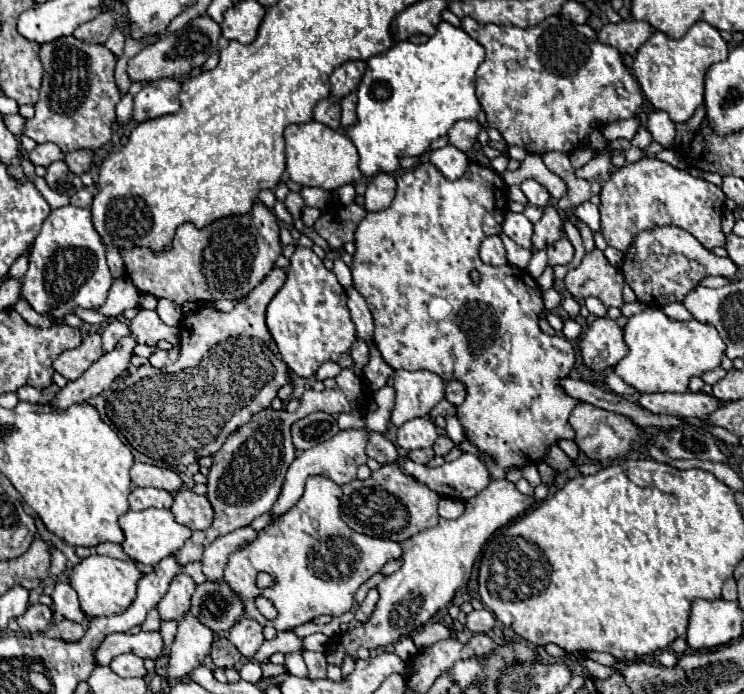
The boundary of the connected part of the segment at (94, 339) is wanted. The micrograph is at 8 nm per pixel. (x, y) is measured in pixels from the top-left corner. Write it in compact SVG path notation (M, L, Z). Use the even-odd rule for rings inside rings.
M89 334L79 348L61 352L53 360L53 370L59 372L65 380L77 380L95 360L99 360L103 354L101 350L101 336L99 334Z

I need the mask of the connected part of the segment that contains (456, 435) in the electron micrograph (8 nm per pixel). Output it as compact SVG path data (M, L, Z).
M445 416L445 422L447 422L447 426L445 426L445 430L447 430L447 434L449 434L449 438L455 442L455 444L459 444L459 442L463 442L465 440L465 434L463 434L463 428L461 428L461 424L459 424L459 420L455 418L455 416Z

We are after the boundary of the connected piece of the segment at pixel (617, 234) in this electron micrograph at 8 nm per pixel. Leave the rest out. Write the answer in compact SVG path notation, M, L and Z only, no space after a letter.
M641 158L639 162L617 168L601 188L601 232L609 246L625 252L633 236L645 228L675 224L691 232L707 250L725 246L721 230L725 194L719 186L677 170L657 158Z

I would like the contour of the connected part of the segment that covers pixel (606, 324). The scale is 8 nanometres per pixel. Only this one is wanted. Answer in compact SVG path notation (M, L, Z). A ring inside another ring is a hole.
M597 318L579 340L583 364L595 372L613 368L629 350L623 342L623 330L611 318Z

